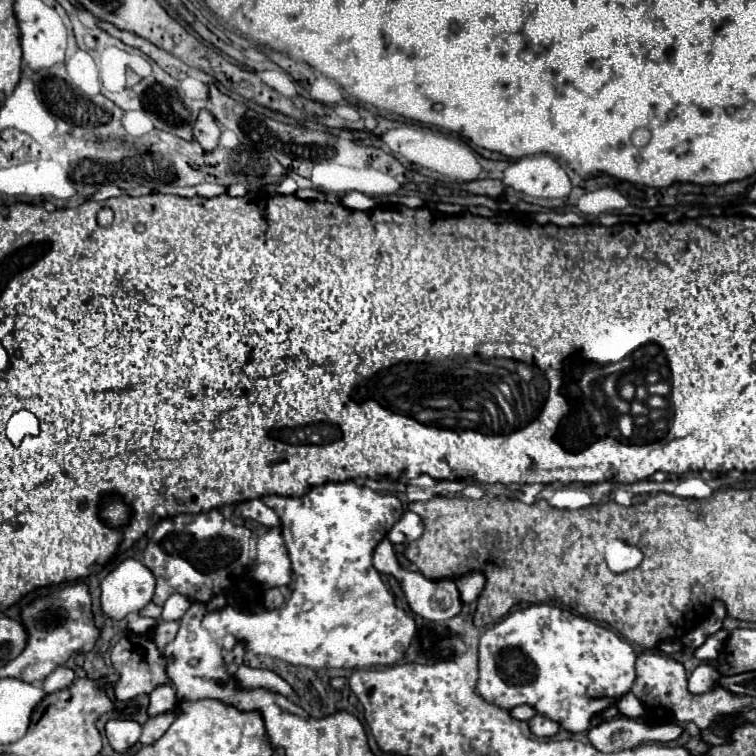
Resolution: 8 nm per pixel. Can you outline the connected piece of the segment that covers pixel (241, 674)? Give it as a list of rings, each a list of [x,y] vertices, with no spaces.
[[[239,666],[237,672],[235,672],[235,678],[243,688],[267,688],[267,690],[283,694],[283,696],[291,696],[293,694],[289,684],[285,684],[285,680],[281,680],[281,676],[277,676],[271,670]]]

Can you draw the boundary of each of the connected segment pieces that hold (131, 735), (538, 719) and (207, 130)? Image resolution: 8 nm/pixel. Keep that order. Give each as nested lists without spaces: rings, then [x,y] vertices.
[[[109,720],[105,726],[105,732],[111,748],[119,754],[125,754],[131,746],[139,742],[141,726],[133,720]]]
[[[543,714],[533,716],[533,718],[529,720],[529,728],[531,728],[531,732],[533,732],[535,736],[541,736],[541,738],[555,736],[555,734],[561,730],[561,726],[559,726],[555,720],[551,720],[551,718],[543,716]]]
[[[201,110],[195,126],[193,126],[193,140],[201,144],[201,148],[205,152],[213,152],[219,144],[219,126],[215,122],[215,118],[211,116],[209,110]]]

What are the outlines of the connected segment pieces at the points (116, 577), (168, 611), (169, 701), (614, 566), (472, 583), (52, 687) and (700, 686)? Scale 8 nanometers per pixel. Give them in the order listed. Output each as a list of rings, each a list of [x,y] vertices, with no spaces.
[[[123,560],[101,582],[101,608],[111,620],[127,618],[127,612],[141,612],[153,594],[153,574],[141,562]]]
[[[169,596],[169,600],[163,604],[163,620],[181,620],[181,616],[187,612],[187,608],[191,606],[189,600],[185,600],[185,596]]]
[[[161,684],[157,686],[151,694],[149,694],[149,716],[157,716],[157,714],[163,714],[167,710],[173,710],[177,706],[177,698],[175,698],[175,690],[173,686],[169,684]]]
[[[611,540],[605,550],[607,550],[607,564],[615,574],[623,574],[631,568],[637,568],[643,560],[639,548],[633,548],[621,540]]]
[[[473,570],[473,572],[469,572],[469,576],[457,578],[455,584],[457,584],[459,592],[461,592],[461,600],[465,604],[469,604],[469,602],[473,602],[483,592],[483,588],[485,588],[485,576],[481,572]]]
[[[61,666],[45,679],[44,691],[46,694],[51,694],[51,692],[57,692],[61,688],[67,688],[73,682],[73,678],[75,678],[75,672],[67,666]]]
[[[711,660],[707,664],[697,666],[697,672],[693,672],[689,676],[689,692],[691,694],[703,694],[709,692],[715,684],[713,684],[713,676],[717,676],[717,664]]]

